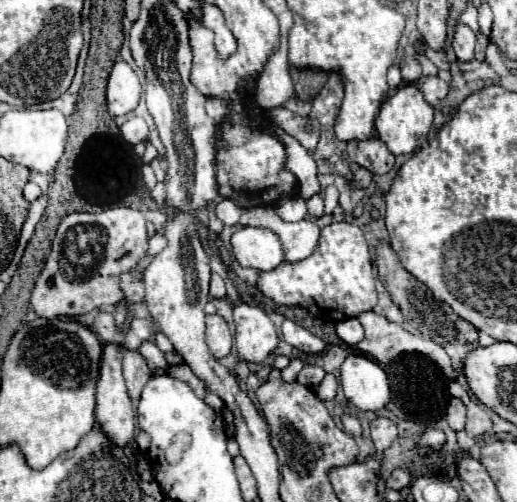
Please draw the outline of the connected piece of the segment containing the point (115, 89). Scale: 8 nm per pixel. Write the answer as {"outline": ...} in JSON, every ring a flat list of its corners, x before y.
{"outline":[[118,60,110,72,108,92,106,92,110,116,118,118,130,114,138,106,140,92,142,92,142,84,136,72,124,60]]}

